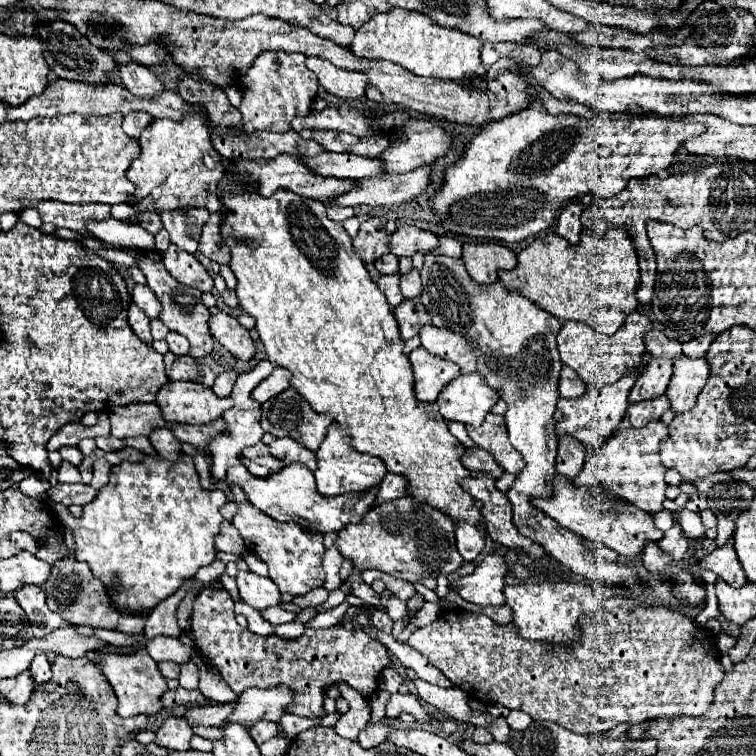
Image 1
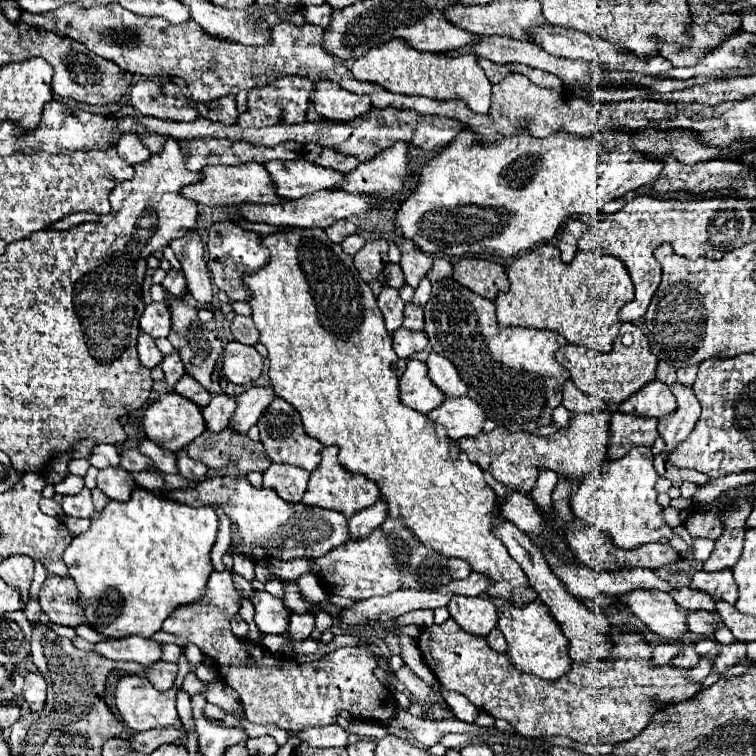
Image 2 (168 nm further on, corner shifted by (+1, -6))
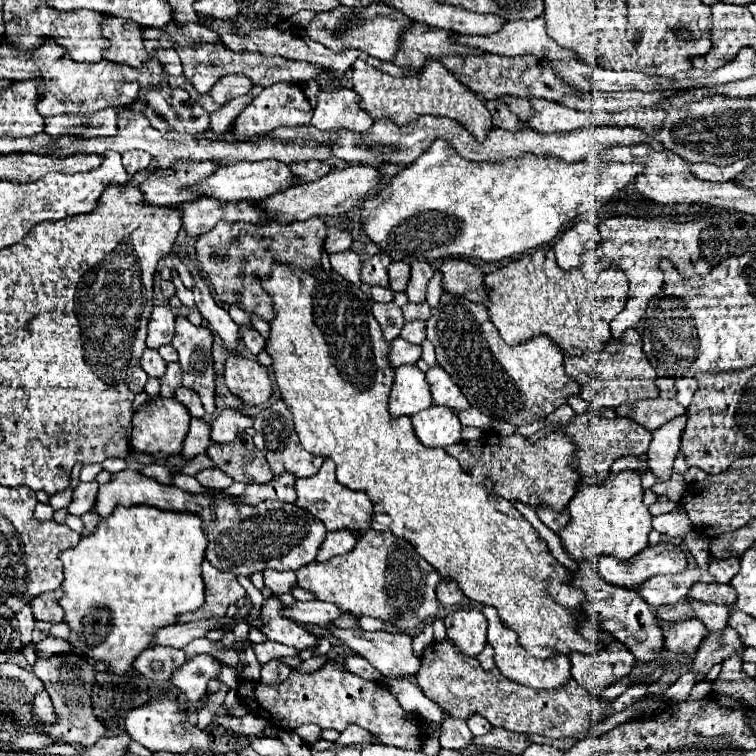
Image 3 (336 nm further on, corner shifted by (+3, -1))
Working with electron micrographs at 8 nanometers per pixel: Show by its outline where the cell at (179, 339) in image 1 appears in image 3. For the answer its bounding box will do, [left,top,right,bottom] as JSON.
[161,362,181,398]

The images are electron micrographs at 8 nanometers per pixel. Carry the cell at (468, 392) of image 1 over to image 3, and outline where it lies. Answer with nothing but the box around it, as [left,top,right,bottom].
[411,406,461,448]

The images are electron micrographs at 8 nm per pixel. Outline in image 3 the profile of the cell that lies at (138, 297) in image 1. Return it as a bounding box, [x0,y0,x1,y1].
[147,306,175,348]

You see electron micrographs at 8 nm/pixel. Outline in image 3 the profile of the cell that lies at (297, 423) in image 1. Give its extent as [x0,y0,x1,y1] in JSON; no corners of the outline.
[253,400,323,478]

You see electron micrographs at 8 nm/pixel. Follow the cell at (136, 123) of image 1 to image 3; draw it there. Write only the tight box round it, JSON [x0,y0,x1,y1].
[123,150,151,176]

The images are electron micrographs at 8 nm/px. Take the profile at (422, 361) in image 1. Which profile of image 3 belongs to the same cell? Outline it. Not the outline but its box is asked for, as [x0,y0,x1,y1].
[389,364,431,416]

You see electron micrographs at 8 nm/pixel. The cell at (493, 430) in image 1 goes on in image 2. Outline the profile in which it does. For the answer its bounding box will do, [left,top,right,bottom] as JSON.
[459,405,613,493]

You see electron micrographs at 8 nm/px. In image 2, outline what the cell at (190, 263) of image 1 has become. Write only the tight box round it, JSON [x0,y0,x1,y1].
[161,269,187,297]

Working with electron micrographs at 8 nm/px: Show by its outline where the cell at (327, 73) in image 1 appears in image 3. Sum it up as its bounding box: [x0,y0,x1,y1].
[311,90,373,132]

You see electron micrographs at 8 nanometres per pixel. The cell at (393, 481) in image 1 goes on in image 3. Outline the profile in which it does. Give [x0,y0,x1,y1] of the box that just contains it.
[315,532,357,562]

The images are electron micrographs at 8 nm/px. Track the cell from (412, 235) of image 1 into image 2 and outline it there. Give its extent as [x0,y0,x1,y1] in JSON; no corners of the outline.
[401,249,433,287]

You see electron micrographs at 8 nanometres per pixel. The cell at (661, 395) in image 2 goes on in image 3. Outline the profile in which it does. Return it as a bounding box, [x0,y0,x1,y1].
[615,398,687,432]

